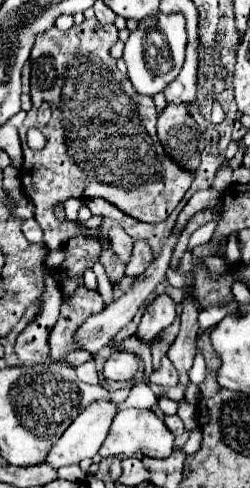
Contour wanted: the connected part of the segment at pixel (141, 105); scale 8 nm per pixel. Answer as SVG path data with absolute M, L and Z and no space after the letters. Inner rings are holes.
M91 18L65 32L53 26L37 34L31 50L33 108L19 128L23 132L19 138L25 162L23 190L35 204L35 220L43 228L49 250L59 250L69 238L81 232L77 224L67 220L63 224L55 216L55 206L63 204L67 198L101 196L127 216L153 224L163 222L175 210L193 182L193 172L171 160L157 138L155 124L159 112L153 98L141 96L111 58L109 48L115 42L115 24L103 26L97 18ZM43 102L51 104L53 114L47 126L39 126L47 144L43 150L35 152L27 146L25 132L37 122L37 108ZM75 180L89 180L89 184L77 188Z

